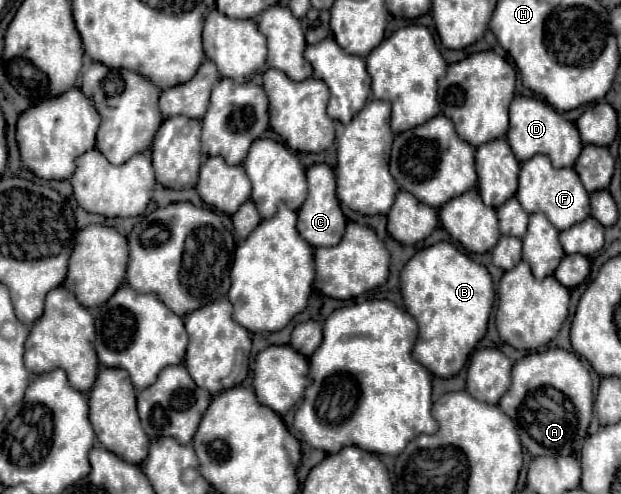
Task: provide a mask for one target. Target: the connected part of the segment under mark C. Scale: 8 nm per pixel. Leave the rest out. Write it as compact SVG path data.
M313 164L307 170L307 184L309 184L309 194L305 204L299 208L299 222L297 230L299 234L315 248L319 246L333 246L341 242L341 236L345 232L347 218L341 212L339 200L335 196L335 172L327 164Z

